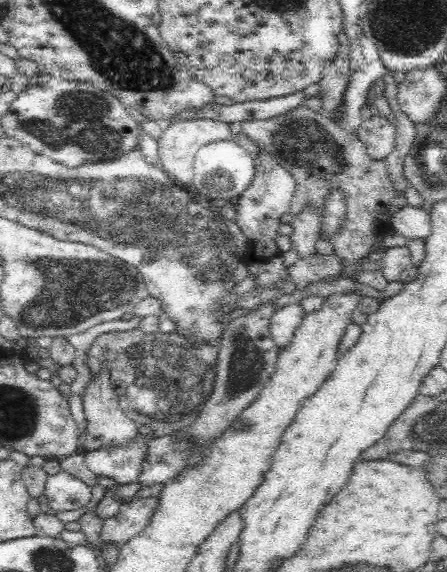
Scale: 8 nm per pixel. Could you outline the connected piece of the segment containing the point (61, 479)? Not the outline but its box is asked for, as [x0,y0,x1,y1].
[44,470,91,513]

